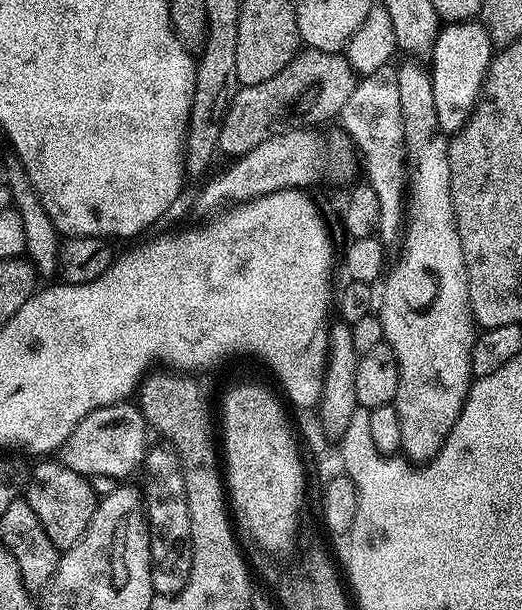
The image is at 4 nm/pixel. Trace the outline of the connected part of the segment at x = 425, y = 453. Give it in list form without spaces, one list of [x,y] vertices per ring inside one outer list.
[[[405,57],[402,63],[396,64],[397,80],[399,81],[399,113],[403,113],[403,137],[405,138],[405,157],[408,163],[407,179],[408,192],[411,194],[408,208],[407,228],[403,235],[403,244],[401,249],[401,260],[398,261],[393,272],[390,270],[385,283],[385,292],[379,295],[379,318],[383,325],[385,334],[384,342],[395,352],[397,357],[397,368],[399,369],[399,389],[395,406],[399,413],[399,433],[401,434],[401,451],[404,452],[410,460],[428,461],[433,459],[439,453],[439,449],[447,441],[455,421],[465,404],[465,398],[469,396],[471,386],[471,349],[475,338],[475,320],[473,310],[469,304],[469,282],[467,281],[467,265],[463,261],[463,245],[459,241],[457,232],[457,222],[455,221],[455,209],[451,201],[451,165],[449,164],[449,139],[446,132],[442,131],[439,125],[439,113],[435,113],[435,89],[433,88],[433,77],[428,66],[425,67],[420,63],[417,57]]]

